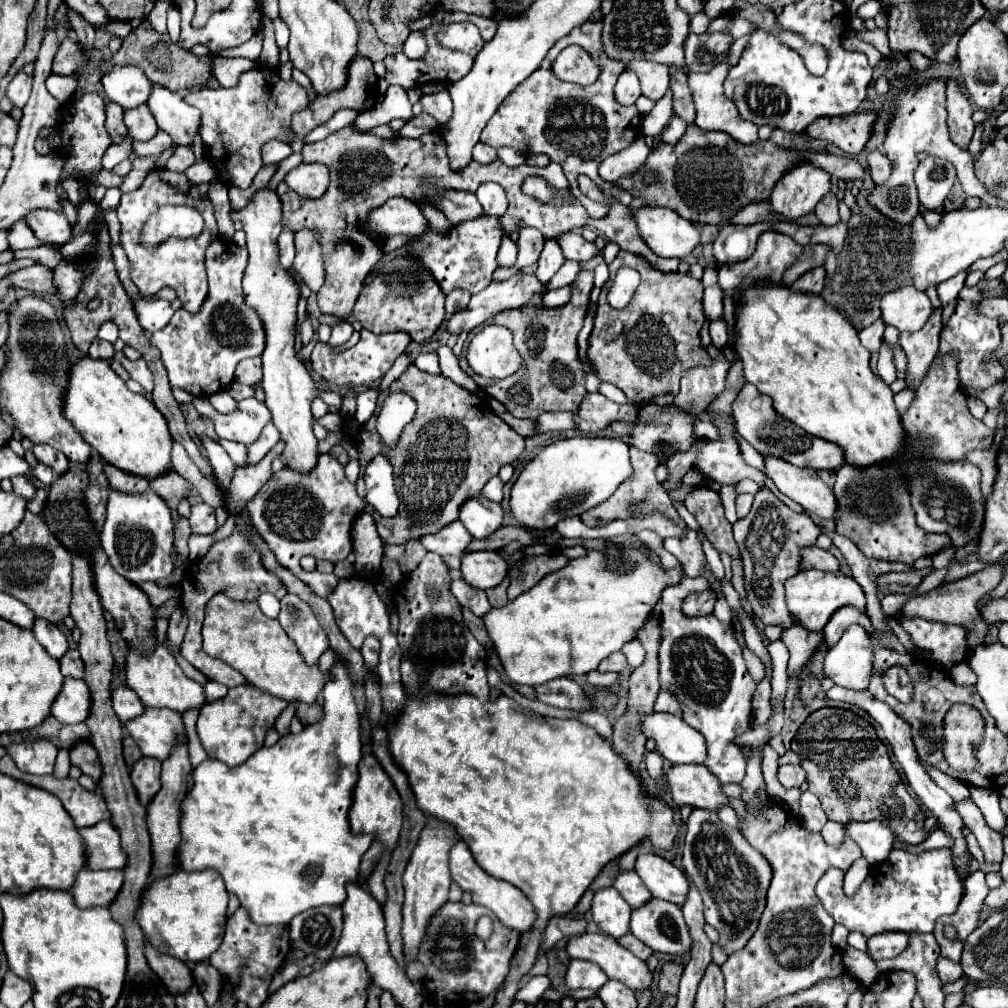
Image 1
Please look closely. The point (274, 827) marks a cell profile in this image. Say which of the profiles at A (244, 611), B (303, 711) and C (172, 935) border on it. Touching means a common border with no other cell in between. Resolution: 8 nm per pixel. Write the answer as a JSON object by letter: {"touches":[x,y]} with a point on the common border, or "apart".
{"A":{"touches":[325,684]},"B":{"touches":[319,716]},"C":{"touches":[203,870]}}

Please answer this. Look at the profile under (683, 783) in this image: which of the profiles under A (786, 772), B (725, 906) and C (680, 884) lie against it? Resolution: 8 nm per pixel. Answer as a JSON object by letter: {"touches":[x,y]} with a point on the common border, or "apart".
{"A":"apart","B":{"touches":[709,809]},"C":"apart"}

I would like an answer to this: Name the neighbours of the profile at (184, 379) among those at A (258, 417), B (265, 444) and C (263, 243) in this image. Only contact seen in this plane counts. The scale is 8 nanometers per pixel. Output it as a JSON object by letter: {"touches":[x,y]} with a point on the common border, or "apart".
{"A":{"touches":[200,395]},"B":"apart","C":{"touches":[250,305]}}

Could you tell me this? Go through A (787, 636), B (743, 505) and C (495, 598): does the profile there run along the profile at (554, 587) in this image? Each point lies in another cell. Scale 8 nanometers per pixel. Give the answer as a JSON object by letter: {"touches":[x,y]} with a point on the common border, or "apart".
{"A":"apart","B":"apart","C":{"touches":[502,606]}}

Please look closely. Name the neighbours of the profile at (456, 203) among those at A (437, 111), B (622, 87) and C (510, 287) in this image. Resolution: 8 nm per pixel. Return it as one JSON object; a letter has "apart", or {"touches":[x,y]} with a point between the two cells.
{"A":"apart","B":"apart","C":"apart"}

